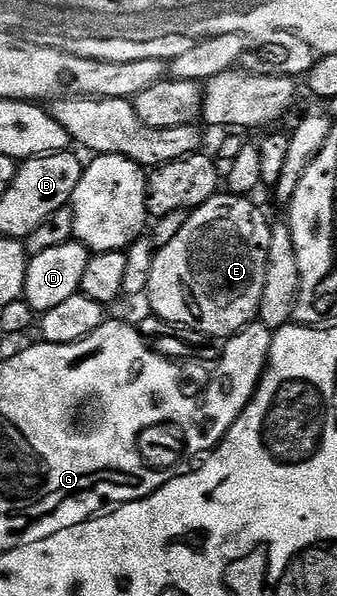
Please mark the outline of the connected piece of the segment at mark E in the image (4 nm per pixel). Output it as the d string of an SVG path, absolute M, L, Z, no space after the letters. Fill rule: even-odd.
M218 193L210 197L201 207L189 214L186 225L178 229L174 241L170 241L165 247L159 248L154 257L154 265L150 269L150 281L146 292L146 300L152 306L151 314L158 319L164 319L167 323L175 323L177 327L183 327L189 331L195 331L197 336L213 335L219 341L238 335L245 325L253 322L260 314L260 302L262 301L263 286L266 285L267 259L270 257L271 229L270 219L264 216L264 211L256 203L251 203L251 198L231 193Z

